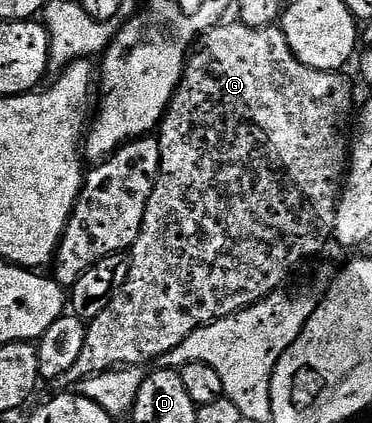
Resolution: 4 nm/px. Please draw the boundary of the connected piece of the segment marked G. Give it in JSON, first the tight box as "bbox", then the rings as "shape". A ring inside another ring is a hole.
{"bbox":[51,21,355,393],"shape":[[[224,21],[219,24],[218,27],[212,27],[210,31],[206,31],[205,34],[198,40],[197,46],[192,50],[188,60],[187,68],[183,70],[183,80],[179,82],[179,88],[175,91],[175,97],[172,99],[170,106],[167,107],[167,112],[163,115],[163,121],[157,128],[157,138],[160,143],[160,171],[158,177],[156,177],[155,188],[152,191],[152,195],[148,199],[148,207],[144,213],[143,228],[140,229],[140,235],[136,241],[129,248],[129,254],[131,257],[131,272],[129,277],[125,281],[125,285],[121,289],[121,293],[117,293],[117,297],[113,297],[113,301],[109,301],[109,305],[105,309],[101,309],[101,313],[97,313],[97,317],[90,320],[87,325],[87,333],[83,349],[79,359],[75,361],[75,364],[65,371],[63,374],[56,375],[52,378],[51,385],[54,385],[55,391],[59,393],[66,392],[78,384],[83,379],[87,379],[90,376],[100,375],[103,372],[116,370],[124,366],[146,366],[147,363],[157,359],[164,358],[167,352],[175,349],[177,345],[186,339],[193,330],[198,327],[205,326],[207,323],[213,323],[221,318],[227,318],[231,314],[235,314],[238,311],[244,310],[249,306],[257,302],[261,302],[271,292],[278,292],[283,282],[291,275],[291,270],[294,269],[298,263],[303,263],[306,259],[311,259],[318,253],[319,247],[326,244],[326,231],[330,230],[332,211],[334,210],[335,191],[338,190],[339,175],[344,172],[348,172],[349,168],[349,152],[352,148],[352,135],[353,135],[353,113],[351,117],[351,106],[355,103],[355,95],[351,92],[349,84],[343,80],[342,74],[334,71],[318,71],[313,69],[309,65],[305,65],[301,60],[293,53],[293,49],[289,49],[289,41],[285,37],[285,33],[275,25],[268,28],[266,27],[250,27],[244,23],[238,21]]]}

